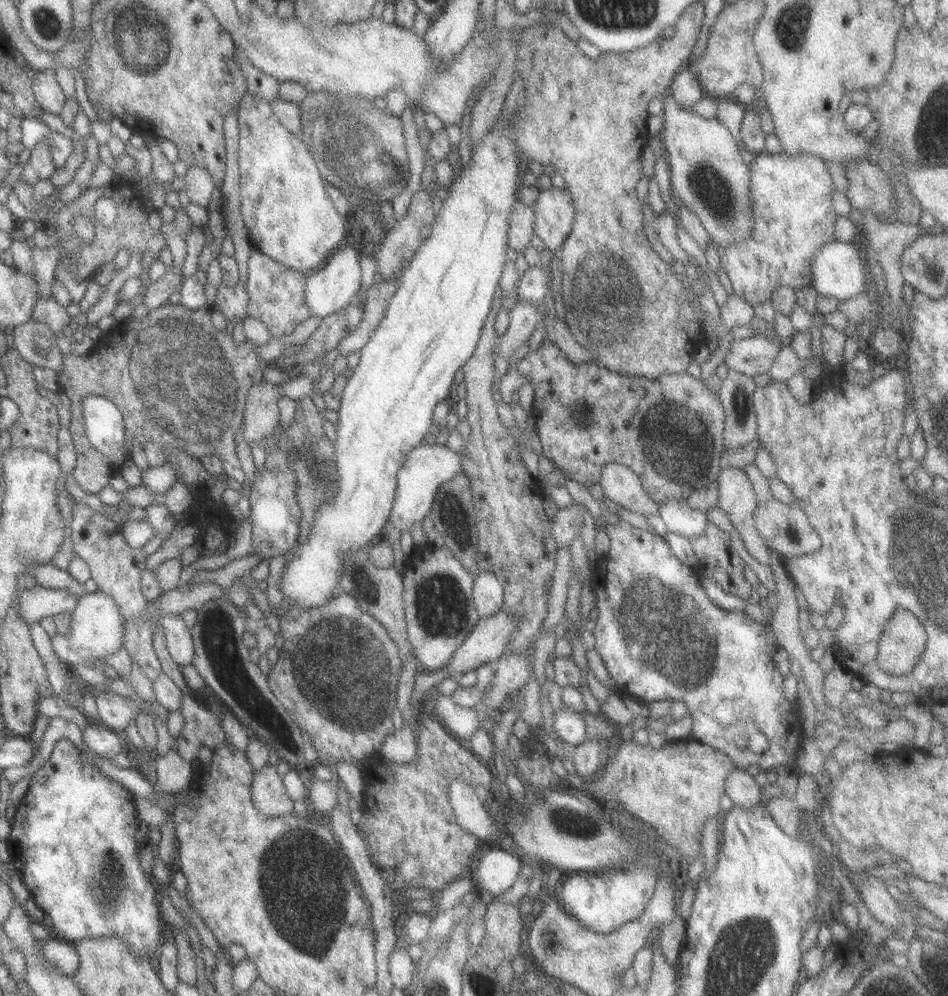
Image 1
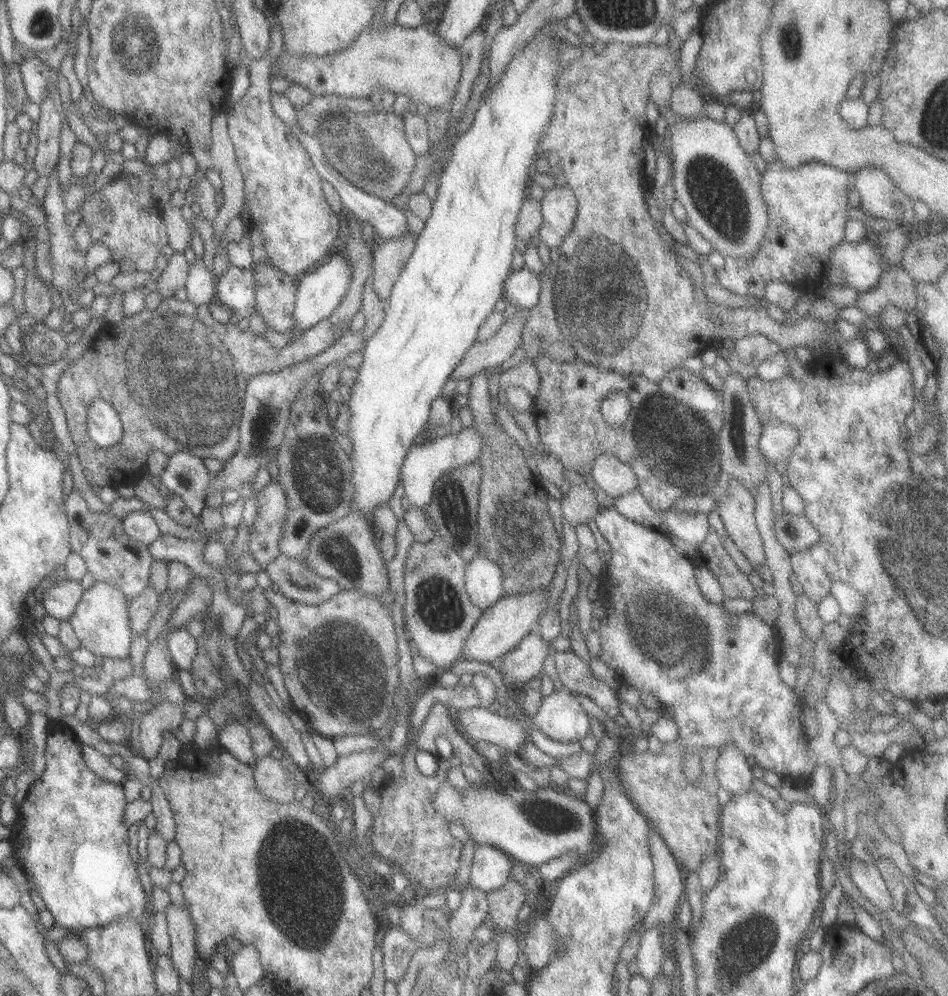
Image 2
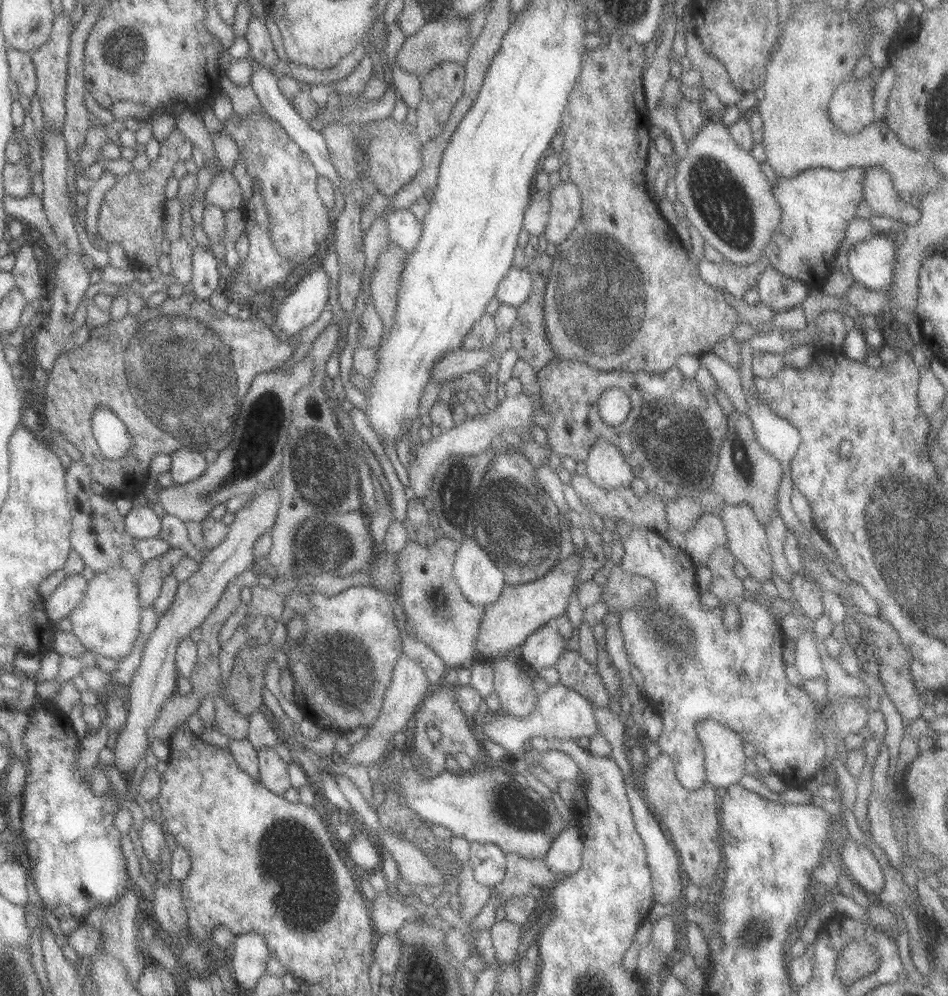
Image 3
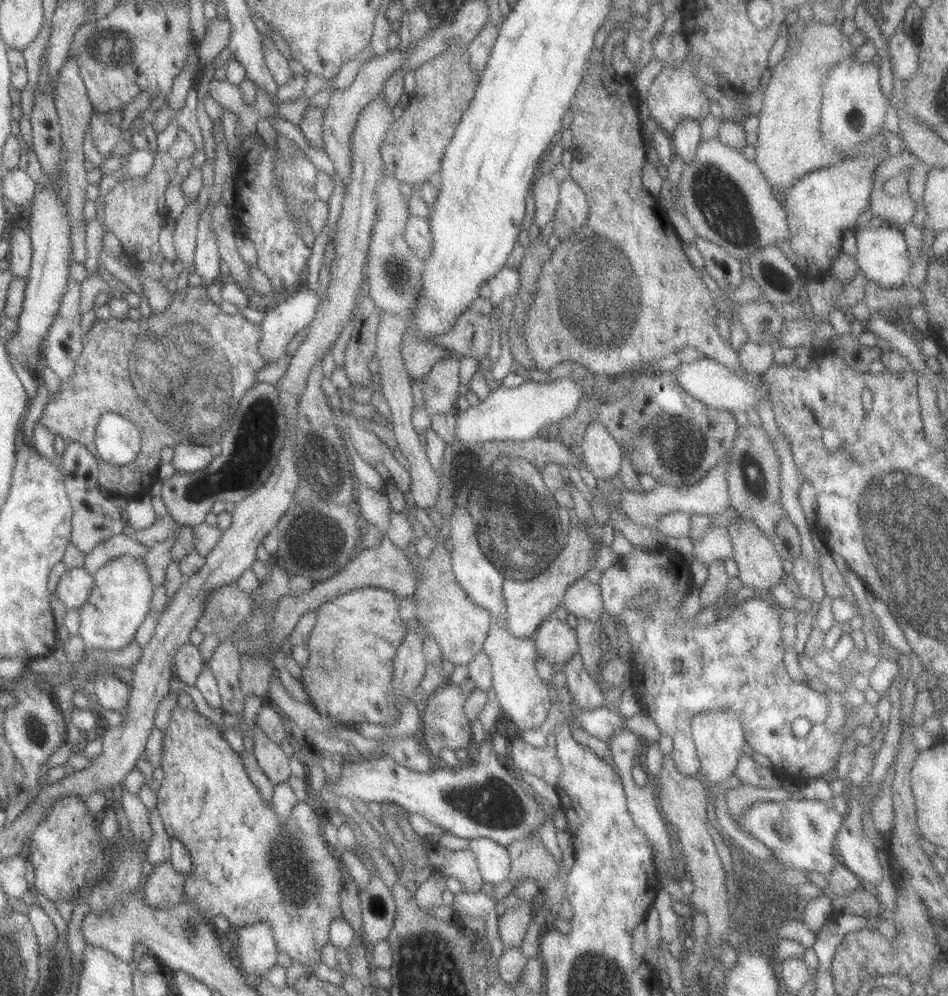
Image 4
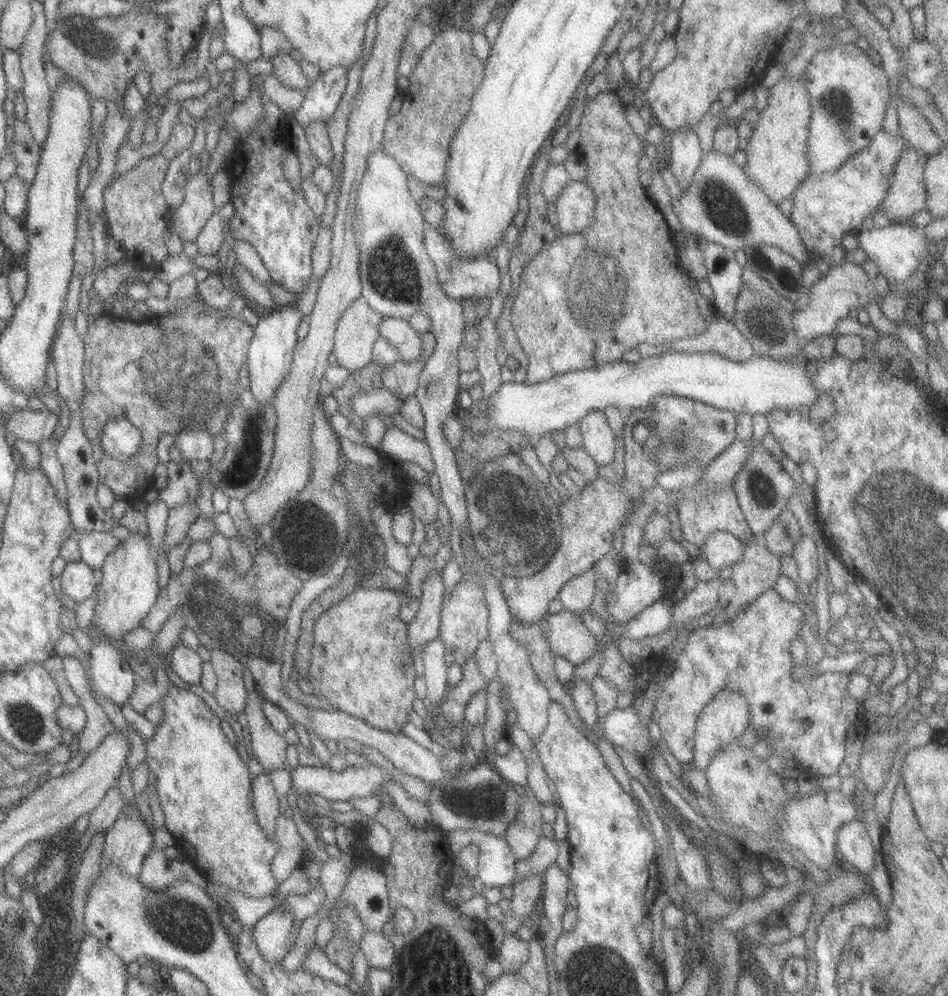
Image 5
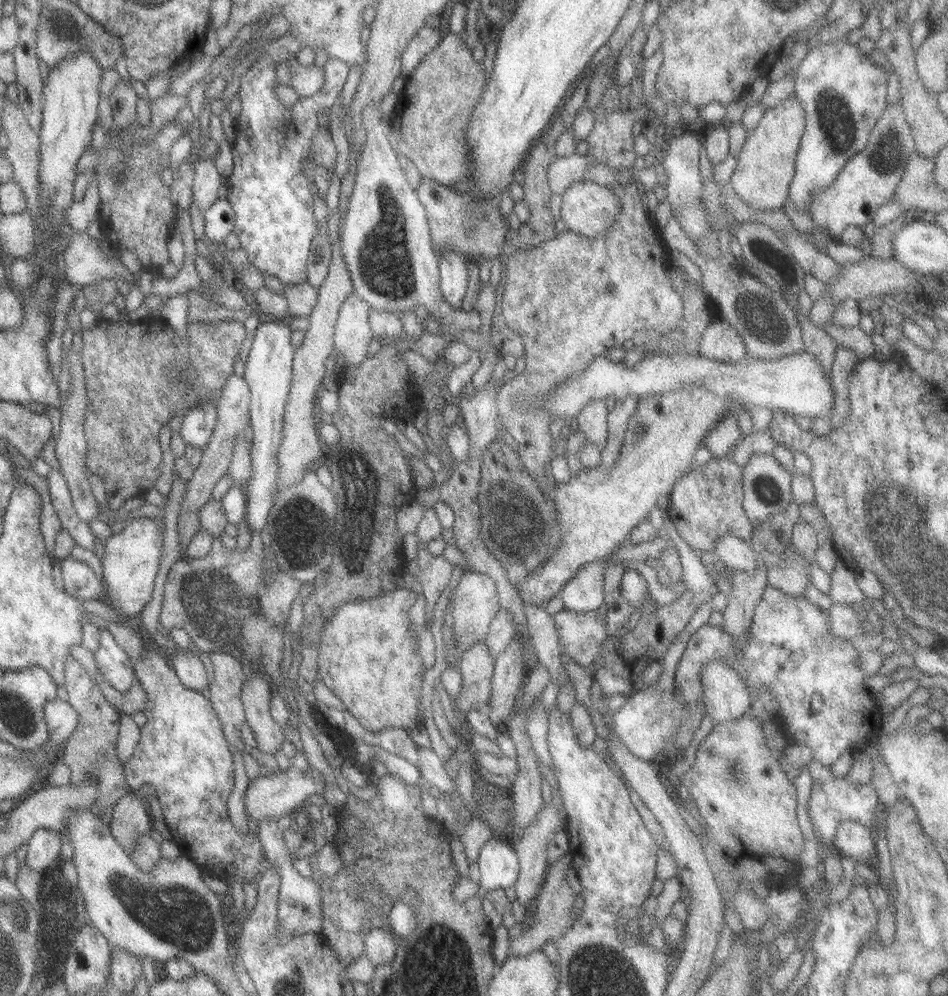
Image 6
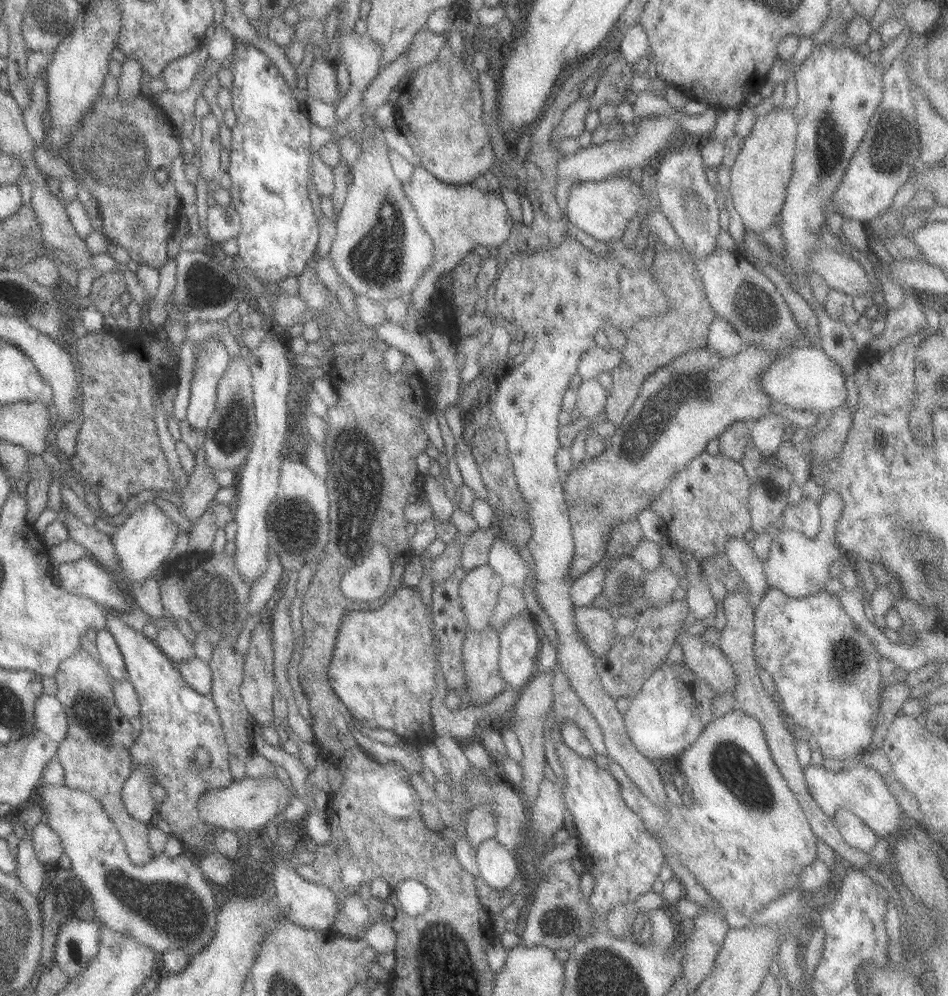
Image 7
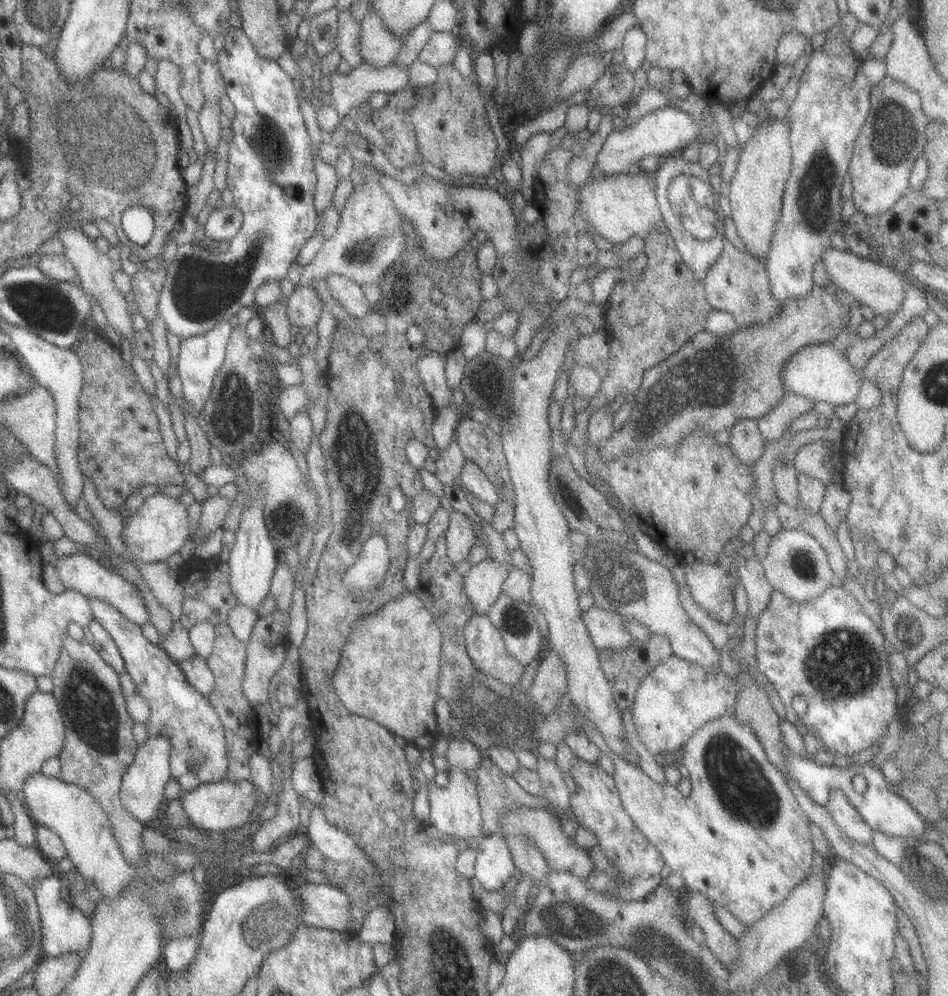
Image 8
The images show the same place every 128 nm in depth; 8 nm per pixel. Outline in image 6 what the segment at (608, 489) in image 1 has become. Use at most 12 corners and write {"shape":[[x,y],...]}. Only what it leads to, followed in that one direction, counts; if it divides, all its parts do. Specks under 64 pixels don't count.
{"shape":[[590,400],[576,415],[587,443],[602,449],[608,411]]}

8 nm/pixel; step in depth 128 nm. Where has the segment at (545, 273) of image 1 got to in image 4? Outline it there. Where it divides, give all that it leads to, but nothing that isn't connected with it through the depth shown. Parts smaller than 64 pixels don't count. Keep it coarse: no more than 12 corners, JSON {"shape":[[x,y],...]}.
{"shape":[[501,267],[479,287],[498,306],[519,292],[516,269]]}

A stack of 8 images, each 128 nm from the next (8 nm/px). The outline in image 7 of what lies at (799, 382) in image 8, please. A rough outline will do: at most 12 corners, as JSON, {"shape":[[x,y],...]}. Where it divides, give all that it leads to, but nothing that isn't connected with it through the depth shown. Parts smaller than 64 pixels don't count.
{"shape":[[819,344],[773,359],[758,376],[771,402],[826,413],[846,380]]}

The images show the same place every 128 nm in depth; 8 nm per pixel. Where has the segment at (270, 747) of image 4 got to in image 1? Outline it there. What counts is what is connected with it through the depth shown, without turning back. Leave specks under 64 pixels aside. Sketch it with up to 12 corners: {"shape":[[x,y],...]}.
{"shape":[[266,764],[253,773],[250,797],[267,817],[291,814],[282,777]]}

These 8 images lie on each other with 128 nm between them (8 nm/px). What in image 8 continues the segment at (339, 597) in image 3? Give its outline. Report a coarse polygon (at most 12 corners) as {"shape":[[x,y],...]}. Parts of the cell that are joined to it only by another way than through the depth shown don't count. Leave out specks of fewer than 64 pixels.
{"shape":[[413,591],[355,622],[339,702],[427,752],[441,633]]}

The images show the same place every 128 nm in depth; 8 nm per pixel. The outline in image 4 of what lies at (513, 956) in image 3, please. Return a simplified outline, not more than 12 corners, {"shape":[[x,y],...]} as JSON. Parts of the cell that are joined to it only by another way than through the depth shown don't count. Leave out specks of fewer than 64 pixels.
{"shape":[[518,901],[498,916],[504,948],[521,948],[533,918],[530,902]]}

